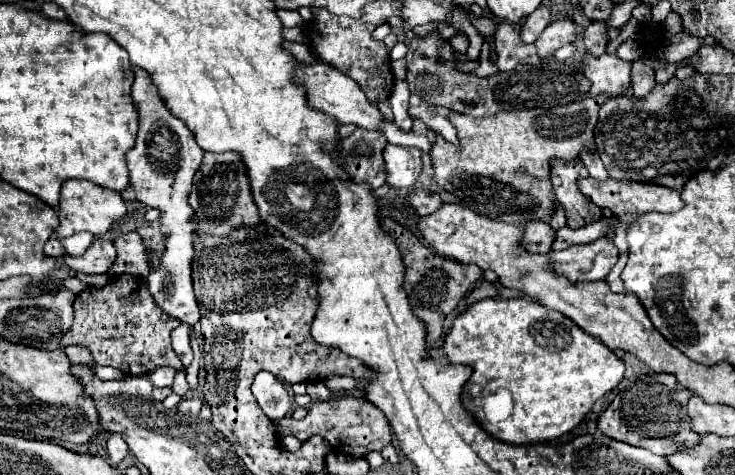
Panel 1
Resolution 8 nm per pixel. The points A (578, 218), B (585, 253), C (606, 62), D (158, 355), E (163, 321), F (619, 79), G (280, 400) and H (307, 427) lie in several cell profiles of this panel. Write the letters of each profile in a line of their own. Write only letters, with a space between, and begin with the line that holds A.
A
B
C F
D E
G
H

